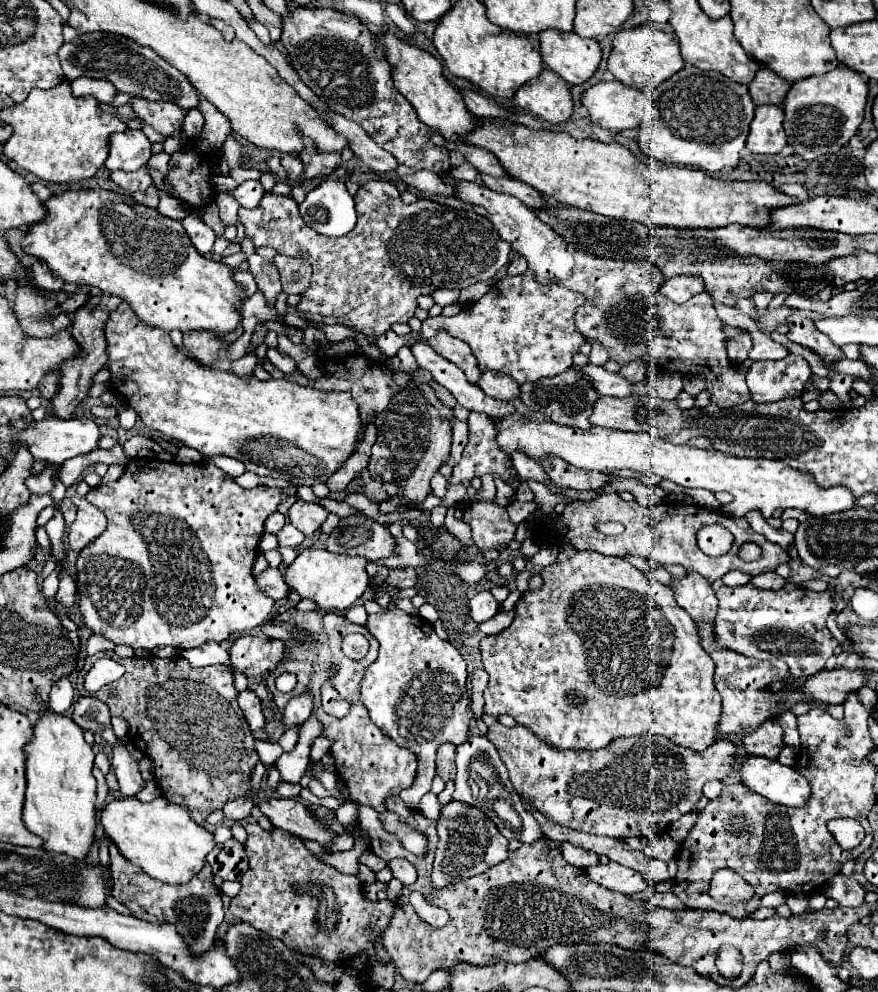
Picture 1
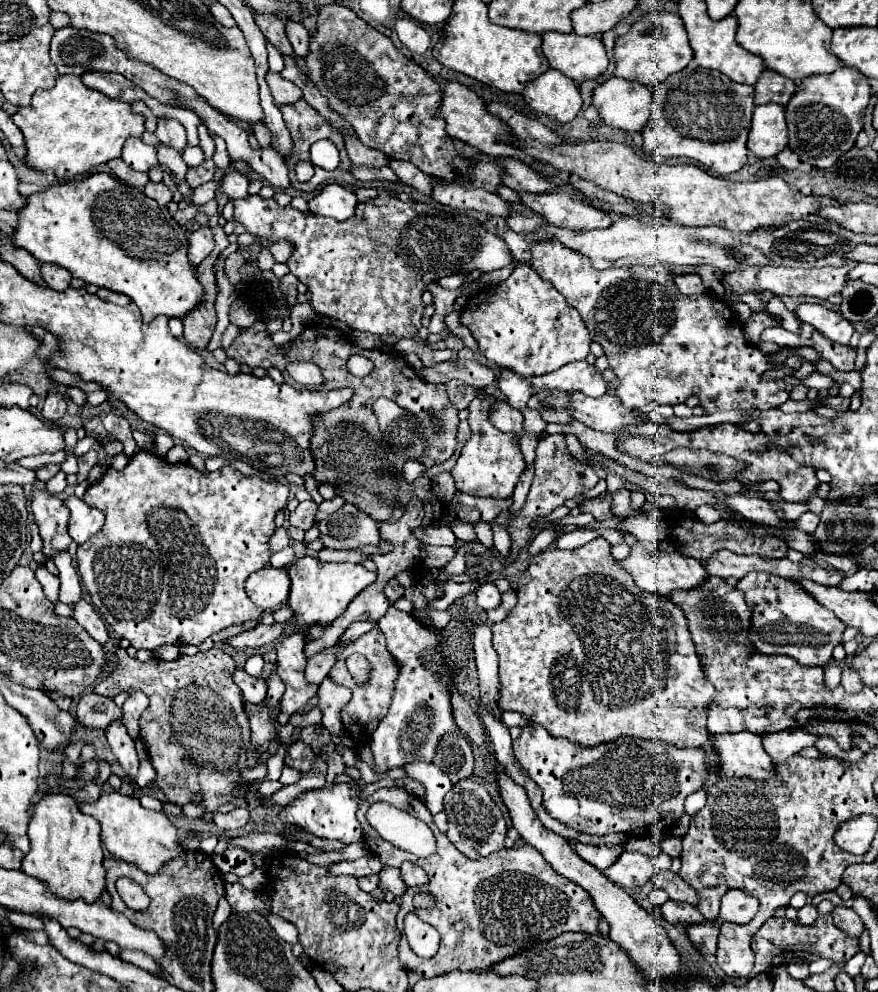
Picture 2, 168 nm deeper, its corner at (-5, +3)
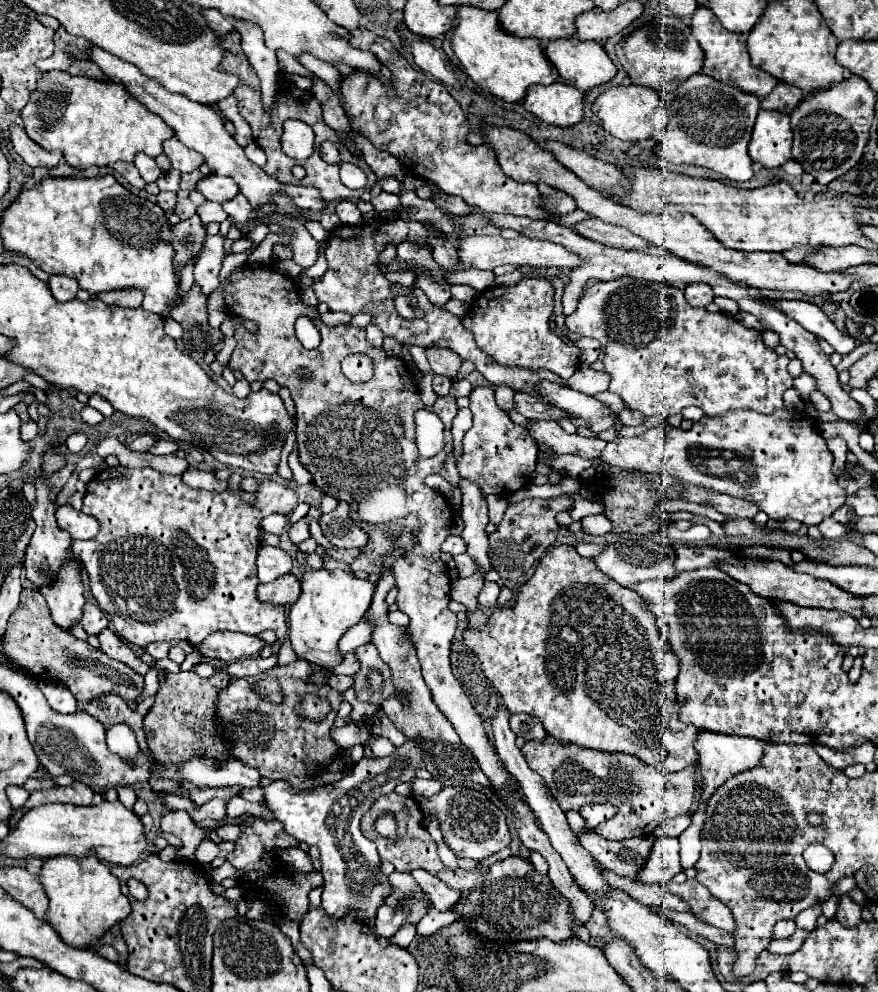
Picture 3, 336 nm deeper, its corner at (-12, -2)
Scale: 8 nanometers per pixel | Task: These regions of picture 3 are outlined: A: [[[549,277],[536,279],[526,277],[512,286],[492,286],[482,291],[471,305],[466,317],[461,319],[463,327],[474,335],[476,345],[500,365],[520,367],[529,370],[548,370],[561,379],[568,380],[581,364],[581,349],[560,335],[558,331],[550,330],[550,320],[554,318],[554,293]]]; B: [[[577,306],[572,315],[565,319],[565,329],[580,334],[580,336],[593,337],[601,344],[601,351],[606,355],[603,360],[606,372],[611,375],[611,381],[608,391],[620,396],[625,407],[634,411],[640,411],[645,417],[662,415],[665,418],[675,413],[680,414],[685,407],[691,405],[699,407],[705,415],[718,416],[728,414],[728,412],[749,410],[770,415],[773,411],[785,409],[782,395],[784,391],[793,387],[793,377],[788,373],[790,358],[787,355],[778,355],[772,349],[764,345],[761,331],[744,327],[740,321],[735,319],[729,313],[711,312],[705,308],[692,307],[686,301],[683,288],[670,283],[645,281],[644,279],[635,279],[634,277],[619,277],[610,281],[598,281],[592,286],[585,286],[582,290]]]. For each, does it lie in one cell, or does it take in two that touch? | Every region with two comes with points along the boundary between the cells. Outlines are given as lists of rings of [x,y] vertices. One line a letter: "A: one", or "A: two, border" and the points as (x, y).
A: one
B: one

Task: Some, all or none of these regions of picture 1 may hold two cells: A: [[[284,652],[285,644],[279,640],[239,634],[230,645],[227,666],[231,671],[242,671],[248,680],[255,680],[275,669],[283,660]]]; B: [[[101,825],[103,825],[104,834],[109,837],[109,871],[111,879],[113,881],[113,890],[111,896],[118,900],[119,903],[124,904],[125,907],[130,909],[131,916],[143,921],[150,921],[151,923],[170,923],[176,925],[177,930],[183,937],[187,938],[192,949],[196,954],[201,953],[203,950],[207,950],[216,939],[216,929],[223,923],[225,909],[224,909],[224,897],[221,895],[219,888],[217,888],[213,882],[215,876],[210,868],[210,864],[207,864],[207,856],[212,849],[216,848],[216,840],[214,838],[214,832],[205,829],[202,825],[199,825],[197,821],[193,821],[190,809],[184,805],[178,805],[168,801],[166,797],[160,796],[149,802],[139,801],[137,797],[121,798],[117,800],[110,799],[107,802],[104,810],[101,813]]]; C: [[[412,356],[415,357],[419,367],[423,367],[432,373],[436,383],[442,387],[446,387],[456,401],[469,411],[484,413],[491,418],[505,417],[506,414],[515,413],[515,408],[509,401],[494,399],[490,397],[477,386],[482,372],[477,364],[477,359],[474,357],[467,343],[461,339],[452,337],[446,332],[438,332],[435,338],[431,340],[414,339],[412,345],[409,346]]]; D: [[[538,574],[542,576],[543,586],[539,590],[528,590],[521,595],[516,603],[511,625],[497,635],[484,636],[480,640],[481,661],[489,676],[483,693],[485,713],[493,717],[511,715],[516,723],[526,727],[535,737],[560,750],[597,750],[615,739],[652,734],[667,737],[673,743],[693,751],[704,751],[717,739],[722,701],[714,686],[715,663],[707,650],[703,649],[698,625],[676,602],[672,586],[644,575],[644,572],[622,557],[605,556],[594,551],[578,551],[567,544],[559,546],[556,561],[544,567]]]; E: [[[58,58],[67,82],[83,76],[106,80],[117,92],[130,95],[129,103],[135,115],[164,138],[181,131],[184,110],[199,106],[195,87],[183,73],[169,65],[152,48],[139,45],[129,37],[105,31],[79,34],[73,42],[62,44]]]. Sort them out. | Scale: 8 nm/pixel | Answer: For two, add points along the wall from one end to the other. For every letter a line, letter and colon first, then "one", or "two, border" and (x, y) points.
A: one
B: two, border (109, 842), (111, 841), (132, 863), (164, 882), (186, 882), (206, 863)
C: two, border (426, 342), (439, 354), (455, 364), (462, 371), (463, 375), (476, 385)
D: one
E: two, border (131, 96), (138, 95), (152, 100), (171, 100), (183, 110)

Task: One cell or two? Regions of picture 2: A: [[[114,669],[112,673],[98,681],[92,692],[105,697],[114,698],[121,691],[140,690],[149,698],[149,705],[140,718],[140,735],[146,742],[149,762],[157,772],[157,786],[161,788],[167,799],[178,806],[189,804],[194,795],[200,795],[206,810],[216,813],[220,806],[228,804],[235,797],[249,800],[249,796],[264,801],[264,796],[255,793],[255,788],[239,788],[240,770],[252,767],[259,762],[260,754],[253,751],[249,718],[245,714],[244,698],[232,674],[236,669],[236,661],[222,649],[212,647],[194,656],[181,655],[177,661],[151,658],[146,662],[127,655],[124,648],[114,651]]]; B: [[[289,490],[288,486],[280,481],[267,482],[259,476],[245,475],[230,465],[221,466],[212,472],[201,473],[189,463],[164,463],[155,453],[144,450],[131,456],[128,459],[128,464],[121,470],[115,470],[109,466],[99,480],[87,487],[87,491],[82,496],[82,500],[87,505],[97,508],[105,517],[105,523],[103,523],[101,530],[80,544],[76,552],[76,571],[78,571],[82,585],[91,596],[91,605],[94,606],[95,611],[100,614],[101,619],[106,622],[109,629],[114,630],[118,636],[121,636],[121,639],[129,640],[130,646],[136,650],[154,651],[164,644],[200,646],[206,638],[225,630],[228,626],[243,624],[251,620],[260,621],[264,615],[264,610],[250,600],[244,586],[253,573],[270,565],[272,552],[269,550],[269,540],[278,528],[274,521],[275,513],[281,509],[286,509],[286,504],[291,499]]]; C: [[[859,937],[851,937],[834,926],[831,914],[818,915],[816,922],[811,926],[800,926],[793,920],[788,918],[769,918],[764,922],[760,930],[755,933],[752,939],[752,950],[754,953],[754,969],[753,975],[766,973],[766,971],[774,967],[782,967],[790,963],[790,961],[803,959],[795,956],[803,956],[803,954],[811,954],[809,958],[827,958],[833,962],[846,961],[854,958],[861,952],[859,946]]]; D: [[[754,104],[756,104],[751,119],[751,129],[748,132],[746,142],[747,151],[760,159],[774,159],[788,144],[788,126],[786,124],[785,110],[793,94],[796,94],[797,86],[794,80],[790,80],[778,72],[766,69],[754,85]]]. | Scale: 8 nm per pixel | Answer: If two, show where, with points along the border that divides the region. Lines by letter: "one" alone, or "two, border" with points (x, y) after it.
A: one
B: one
C: one
D: two, border (756, 105), (774, 101), (784, 106)

